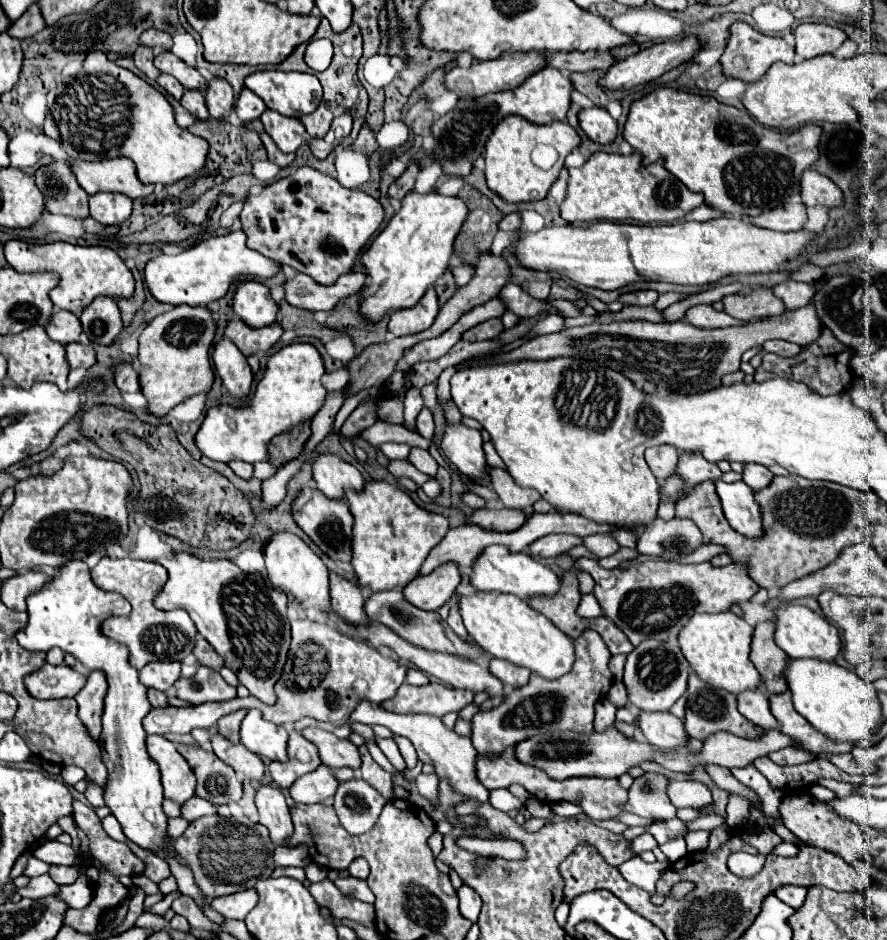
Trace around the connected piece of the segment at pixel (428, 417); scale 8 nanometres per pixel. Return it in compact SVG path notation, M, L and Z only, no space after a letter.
M422 408L422 412L418 414L416 418L416 428L420 434L424 434L424 438L432 438L434 434L434 418L432 418L432 412L428 408Z

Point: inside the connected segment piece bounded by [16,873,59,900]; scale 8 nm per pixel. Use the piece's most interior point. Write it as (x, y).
(41, 886)

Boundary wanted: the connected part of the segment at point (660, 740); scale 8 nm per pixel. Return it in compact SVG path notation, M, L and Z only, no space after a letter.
M640 712L640 730L646 740L662 750L674 750L688 746L688 734L684 730L684 720L670 712Z

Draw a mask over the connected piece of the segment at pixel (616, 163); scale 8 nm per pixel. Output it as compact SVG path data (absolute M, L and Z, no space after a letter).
M594 152L584 166L570 168L568 196L560 206L566 222L586 220L636 220L636 222L674 222L694 208L704 204L702 194L690 192L674 174L664 168L664 162L644 166L638 152L630 156Z

